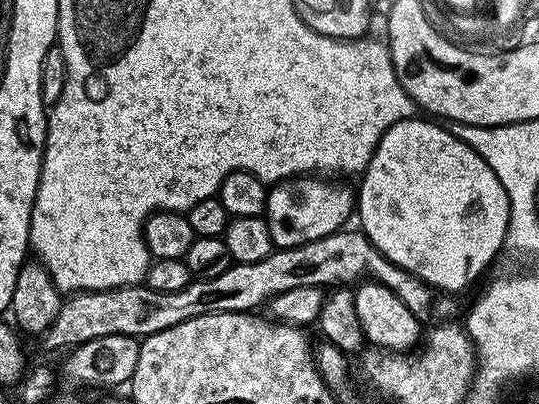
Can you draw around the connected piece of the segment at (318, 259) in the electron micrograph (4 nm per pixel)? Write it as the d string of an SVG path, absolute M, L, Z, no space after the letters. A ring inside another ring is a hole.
M340 229L335 234L305 242L302 246L293 246L287 250L275 249L274 253L256 263L234 262L214 279L192 280L184 288L180 288L180 292L156 292L151 286L139 284L121 286L115 290L71 293L63 301L59 315L50 330L45 333L44 341L52 349L58 350L61 346L73 348L85 344L86 341L96 340L97 337L117 334L141 340L150 334L164 332L164 328L172 328L184 320L192 320L196 316L257 311L257 306L265 307L281 293L289 292L292 288L349 287L363 280L384 284L384 288L404 300L404 308L408 308L408 312L416 315L418 321L423 324L431 320L441 324L455 317L453 314L457 312L458 306L451 295L436 292L434 287L421 282L414 274L392 264L371 244L370 238L362 233L361 229L350 229Z

